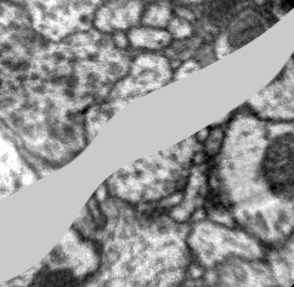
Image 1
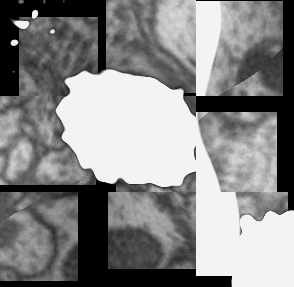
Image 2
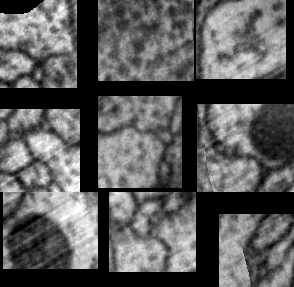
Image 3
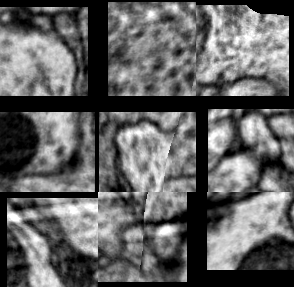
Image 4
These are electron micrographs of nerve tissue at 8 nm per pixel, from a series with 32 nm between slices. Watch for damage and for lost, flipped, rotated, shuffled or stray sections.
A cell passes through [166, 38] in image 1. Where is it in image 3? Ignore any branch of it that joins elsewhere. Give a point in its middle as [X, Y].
[27, 116]

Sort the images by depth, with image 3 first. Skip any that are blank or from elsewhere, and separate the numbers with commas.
3, 4, 2, 1

